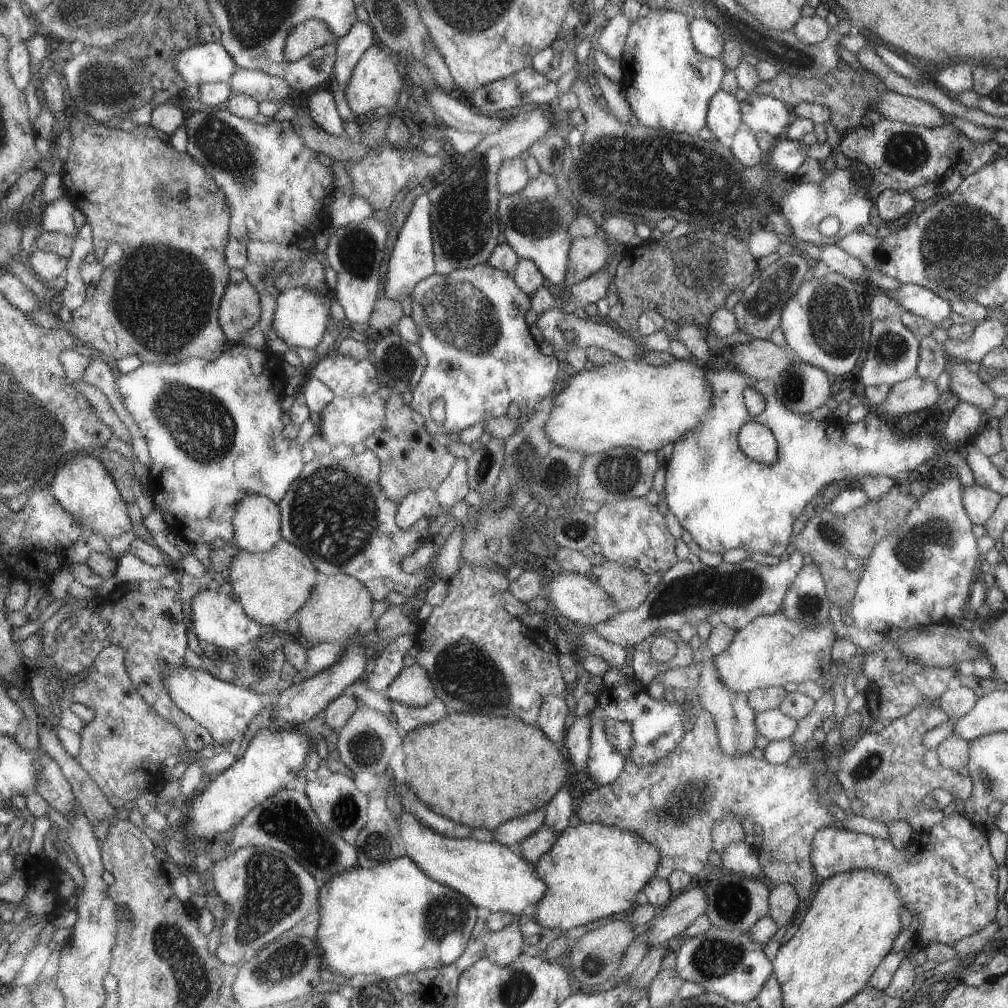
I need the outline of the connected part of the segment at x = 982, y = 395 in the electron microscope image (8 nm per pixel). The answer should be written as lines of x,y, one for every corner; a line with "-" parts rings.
948,360
945,371
950,375
948,390
959,401
977,406
983,414
993,406
996,396
981,384
978,373
969,372
965,368
965,363

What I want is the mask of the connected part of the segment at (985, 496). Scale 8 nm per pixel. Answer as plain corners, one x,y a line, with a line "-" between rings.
971,484
961,488
961,506
971,524
983,524
1001,500
1002,494

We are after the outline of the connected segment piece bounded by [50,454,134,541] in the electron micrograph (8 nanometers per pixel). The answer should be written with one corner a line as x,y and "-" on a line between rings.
75,456
69,464
65,464
57,472
50,484
59,504
71,516
85,532
93,532
101,535
106,541
118,537
121,533
132,530
134,527
127,502
116,485
116,480
107,472
99,456

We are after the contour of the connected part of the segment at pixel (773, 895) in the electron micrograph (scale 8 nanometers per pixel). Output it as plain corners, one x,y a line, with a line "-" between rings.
778,884
769,891
767,916
775,922
777,928
792,929
791,920
799,901
793,886

